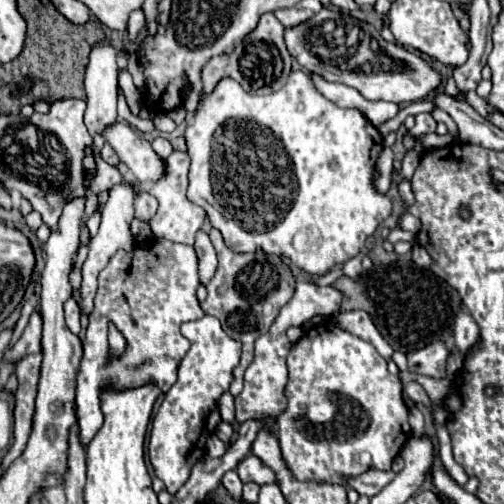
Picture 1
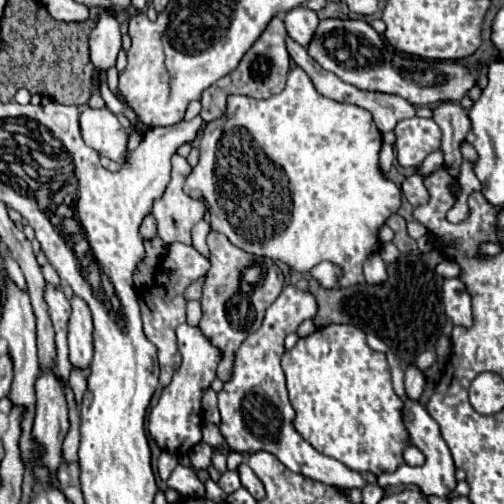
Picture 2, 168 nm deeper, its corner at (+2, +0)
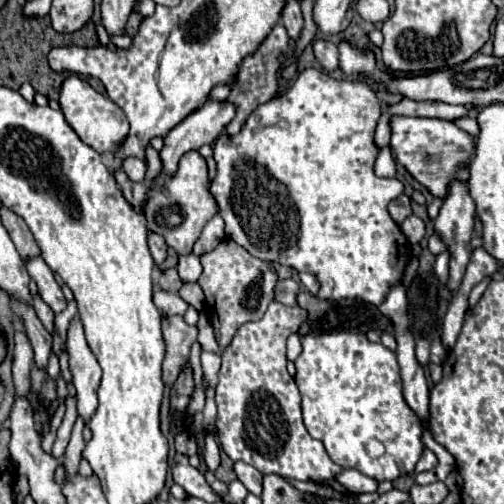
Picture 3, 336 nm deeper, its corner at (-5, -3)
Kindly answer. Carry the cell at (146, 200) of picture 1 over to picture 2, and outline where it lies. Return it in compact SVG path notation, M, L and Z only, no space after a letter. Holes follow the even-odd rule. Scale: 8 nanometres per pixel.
M148 214L140 226L140 234L144 240L152 240L156 236L156 220L152 218L152 214Z

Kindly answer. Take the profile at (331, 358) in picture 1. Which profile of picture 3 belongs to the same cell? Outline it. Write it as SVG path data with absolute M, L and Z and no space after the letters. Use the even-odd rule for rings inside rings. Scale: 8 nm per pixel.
M323 333L323 335L305 335L303 351L295 361L297 373L295 381L303 397L303 423L311 437L319 439L325 445L329 457L343 469L357 469L363 475L369 475L377 481L393 481L401 475L413 473L415 463L419 461L425 445L423 445L423 427L419 417L405 403L401 393L401 377L399 365L393 351L383 347L381 343L371 343L363 333ZM367 439L379 439L385 445L385 455L379 459L371 459L365 453Z

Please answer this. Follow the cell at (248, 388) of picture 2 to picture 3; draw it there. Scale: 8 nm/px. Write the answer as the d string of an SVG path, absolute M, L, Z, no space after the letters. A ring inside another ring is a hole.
M273 301L261 321L243 325L231 345L223 349L215 395L219 409L217 437L233 461L245 461L263 475L277 473L287 479L325 481L337 477L343 469L329 459L323 443L307 433L301 419L301 395L285 367L287 337L295 333L305 319L307 311L303 307L287 307Z

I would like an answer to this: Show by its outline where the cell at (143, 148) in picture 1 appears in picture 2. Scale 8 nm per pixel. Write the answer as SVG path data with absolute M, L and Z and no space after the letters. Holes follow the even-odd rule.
M86 104L80 112L80 130L82 140L100 156L118 162L126 158L128 136L116 114L112 114L108 108L90 108Z

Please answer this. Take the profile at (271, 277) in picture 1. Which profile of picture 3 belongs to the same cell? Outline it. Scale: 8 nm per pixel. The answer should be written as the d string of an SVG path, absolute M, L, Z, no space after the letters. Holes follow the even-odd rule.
M223 239L213 251L201 255L203 275L199 277L199 285L205 293L205 311L211 319L215 341L219 347L231 345L231 337L239 331L239 325L247 321L259 321L267 311L267 305L275 301L275 285L279 281L271 263L251 257L243 247L239 247L231 239Z

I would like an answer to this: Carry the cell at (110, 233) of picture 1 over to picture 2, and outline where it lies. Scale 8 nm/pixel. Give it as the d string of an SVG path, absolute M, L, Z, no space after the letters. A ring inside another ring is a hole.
M72 298L72 314L68 320L68 350L74 368L88 368L92 362L92 316L80 298Z

